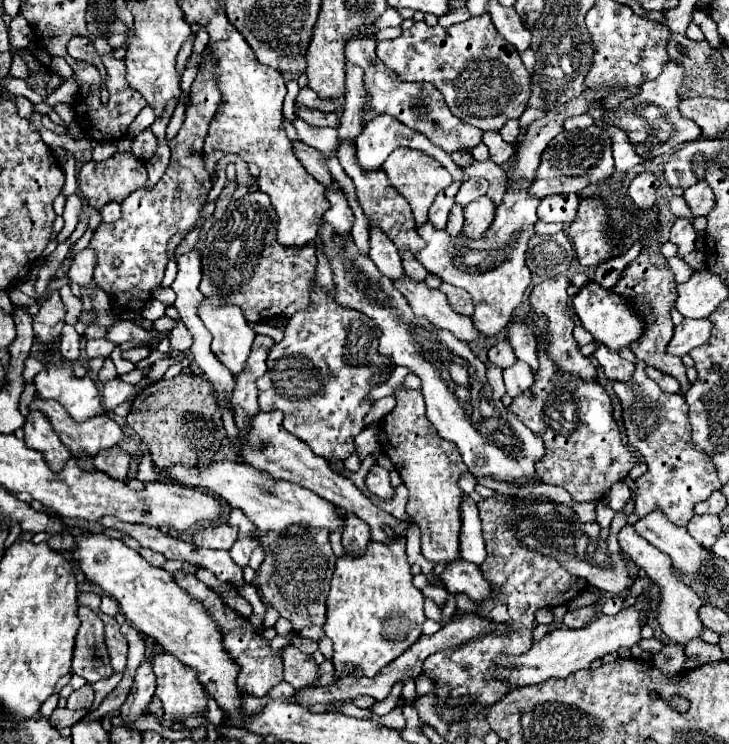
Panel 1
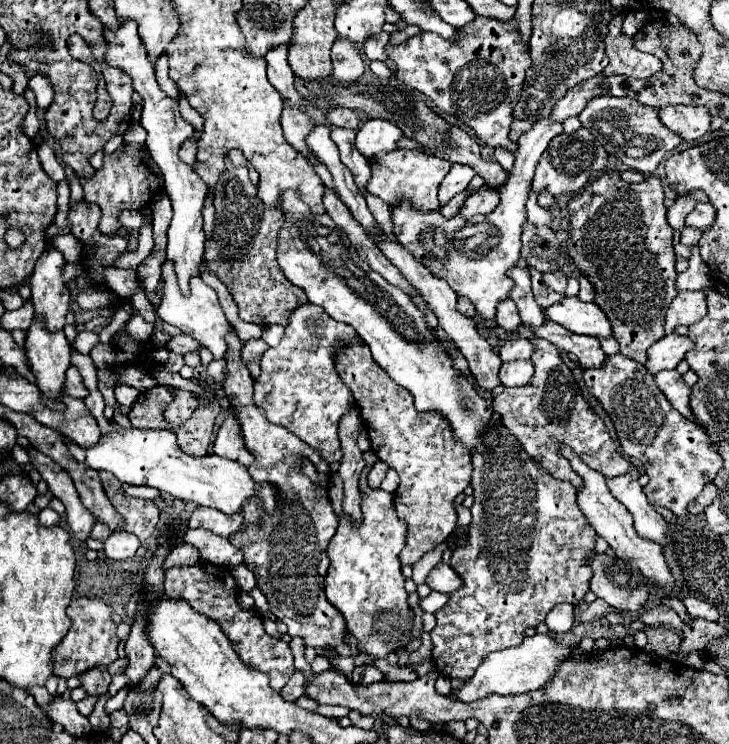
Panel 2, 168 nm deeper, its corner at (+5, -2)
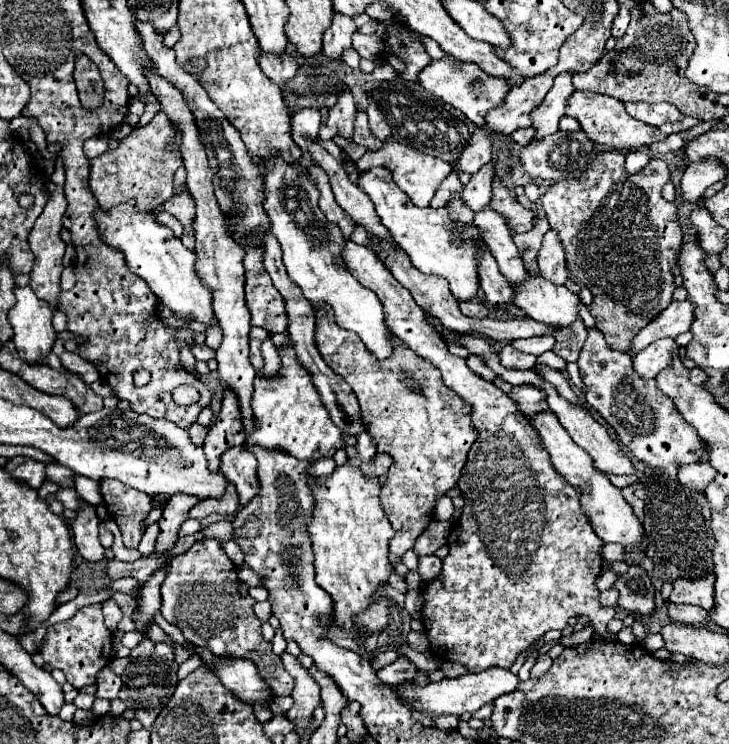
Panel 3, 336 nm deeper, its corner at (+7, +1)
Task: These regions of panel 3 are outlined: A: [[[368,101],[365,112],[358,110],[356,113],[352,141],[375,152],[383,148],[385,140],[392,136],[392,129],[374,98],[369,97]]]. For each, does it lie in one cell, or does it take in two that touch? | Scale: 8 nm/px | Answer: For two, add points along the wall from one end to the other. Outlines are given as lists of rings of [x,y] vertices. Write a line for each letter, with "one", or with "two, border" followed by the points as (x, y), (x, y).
A: two, border (365, 111), (371, 132), (383, 142)

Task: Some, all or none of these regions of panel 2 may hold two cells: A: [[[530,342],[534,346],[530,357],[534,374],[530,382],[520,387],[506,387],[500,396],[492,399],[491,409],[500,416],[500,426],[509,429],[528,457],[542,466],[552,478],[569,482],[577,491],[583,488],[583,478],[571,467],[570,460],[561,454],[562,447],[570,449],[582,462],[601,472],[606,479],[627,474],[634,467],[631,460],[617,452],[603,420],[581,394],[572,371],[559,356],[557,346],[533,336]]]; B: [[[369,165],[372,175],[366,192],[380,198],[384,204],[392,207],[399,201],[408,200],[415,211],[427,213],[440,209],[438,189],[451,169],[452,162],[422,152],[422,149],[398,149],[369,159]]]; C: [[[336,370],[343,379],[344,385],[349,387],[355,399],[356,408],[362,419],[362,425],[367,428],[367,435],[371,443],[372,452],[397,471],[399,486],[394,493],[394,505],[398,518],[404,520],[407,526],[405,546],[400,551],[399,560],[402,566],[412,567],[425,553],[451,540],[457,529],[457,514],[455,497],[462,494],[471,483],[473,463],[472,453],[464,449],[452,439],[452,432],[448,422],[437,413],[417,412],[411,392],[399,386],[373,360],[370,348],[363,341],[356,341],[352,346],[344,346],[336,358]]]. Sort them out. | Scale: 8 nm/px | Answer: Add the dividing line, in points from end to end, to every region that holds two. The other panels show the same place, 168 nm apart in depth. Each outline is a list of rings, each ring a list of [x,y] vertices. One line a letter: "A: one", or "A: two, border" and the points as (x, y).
A: one
B: one
C: one

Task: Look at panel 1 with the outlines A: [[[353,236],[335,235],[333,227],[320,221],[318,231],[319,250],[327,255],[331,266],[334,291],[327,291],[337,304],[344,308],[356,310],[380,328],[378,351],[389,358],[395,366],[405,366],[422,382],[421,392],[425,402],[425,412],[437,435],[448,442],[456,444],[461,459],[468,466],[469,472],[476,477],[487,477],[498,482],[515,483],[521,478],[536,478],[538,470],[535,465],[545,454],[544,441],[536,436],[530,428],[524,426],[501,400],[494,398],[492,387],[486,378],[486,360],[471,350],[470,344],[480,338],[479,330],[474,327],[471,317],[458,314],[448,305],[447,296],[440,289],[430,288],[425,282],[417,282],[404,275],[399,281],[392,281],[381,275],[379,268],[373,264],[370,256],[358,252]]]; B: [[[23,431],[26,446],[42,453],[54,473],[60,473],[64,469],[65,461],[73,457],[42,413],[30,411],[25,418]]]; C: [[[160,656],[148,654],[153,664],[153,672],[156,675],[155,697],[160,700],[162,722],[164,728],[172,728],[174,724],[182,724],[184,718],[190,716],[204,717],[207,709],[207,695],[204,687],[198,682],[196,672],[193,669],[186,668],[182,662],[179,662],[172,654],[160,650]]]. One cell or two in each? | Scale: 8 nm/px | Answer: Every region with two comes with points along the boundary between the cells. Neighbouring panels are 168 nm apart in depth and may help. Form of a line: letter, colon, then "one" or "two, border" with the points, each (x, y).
A: two, border (393, 281), (393, 285), (418, 315), (422, 315), (436, 327), (448, 329), (469, 344)
B: one
C: one

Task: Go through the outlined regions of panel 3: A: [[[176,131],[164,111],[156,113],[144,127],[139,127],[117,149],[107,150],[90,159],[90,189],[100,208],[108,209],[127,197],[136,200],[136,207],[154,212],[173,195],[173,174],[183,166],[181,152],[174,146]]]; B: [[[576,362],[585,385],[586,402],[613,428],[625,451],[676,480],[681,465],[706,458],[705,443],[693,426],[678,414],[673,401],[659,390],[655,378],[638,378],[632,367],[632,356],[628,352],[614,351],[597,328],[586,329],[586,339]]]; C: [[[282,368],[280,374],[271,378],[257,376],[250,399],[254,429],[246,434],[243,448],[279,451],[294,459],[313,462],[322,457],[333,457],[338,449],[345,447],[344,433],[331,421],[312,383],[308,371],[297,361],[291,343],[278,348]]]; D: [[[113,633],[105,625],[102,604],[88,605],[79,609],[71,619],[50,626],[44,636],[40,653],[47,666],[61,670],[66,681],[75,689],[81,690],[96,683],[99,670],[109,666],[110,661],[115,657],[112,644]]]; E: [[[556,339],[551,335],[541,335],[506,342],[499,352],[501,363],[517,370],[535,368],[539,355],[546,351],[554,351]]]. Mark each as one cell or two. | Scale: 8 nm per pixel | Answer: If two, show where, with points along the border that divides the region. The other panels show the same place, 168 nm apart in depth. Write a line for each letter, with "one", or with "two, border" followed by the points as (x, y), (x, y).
A: one
B: one
C: one
D: one
E: two, border (512, 342), (516, 348), (537, 356)

